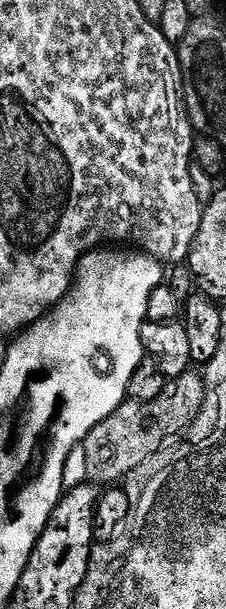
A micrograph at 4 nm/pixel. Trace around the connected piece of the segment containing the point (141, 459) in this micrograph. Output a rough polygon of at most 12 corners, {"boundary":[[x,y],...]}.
{"boundary":[[204,376],[127,399],[85,436],[85,473],[104,487],[184,434]]}

